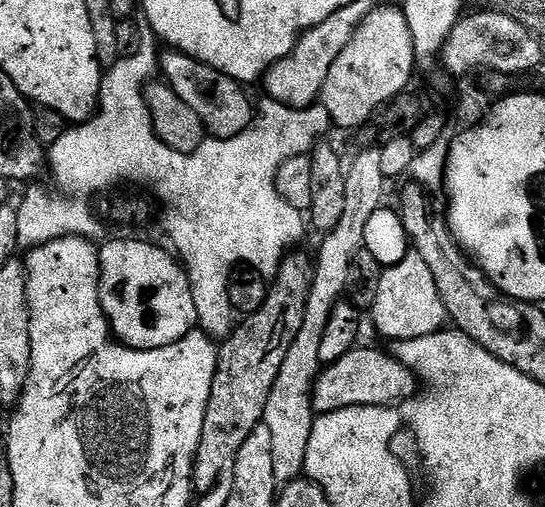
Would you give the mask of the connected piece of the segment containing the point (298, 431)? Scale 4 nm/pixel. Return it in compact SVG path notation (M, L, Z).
M366 148L354 158L354 163L349 163L346 174L346 195L348 201L345 204L344 216L336 229L329 231L322 242L322 247L316 253L314 264L314 278L310 281L310 291L306 301L304 312L304 324L300 324L300 332L296 332L296 340L292 340L292 348L288 348L288 356L284 356L284 364L280 368L280 376L276 376L276 384L272 384L272 392L268 396L268 404L264 408L263 423L272 432L272 460L276 463L276 480L280 484L287 484L303 477L306 468L306 457L308 456L308 440L312 440L312 428L316 411L314 408L314 381L318 379L323 364L320 360L320 342L324 337L325 328L328 325L329 317L332 316L333 308L338 302L343 301L350 284L350 273L354 267L354 261L358 255L363 253L366 244L366 229L368 222L376 211L383 209L382 197L386 194L388 179L384 174L384 167L380 158L381 149Z

